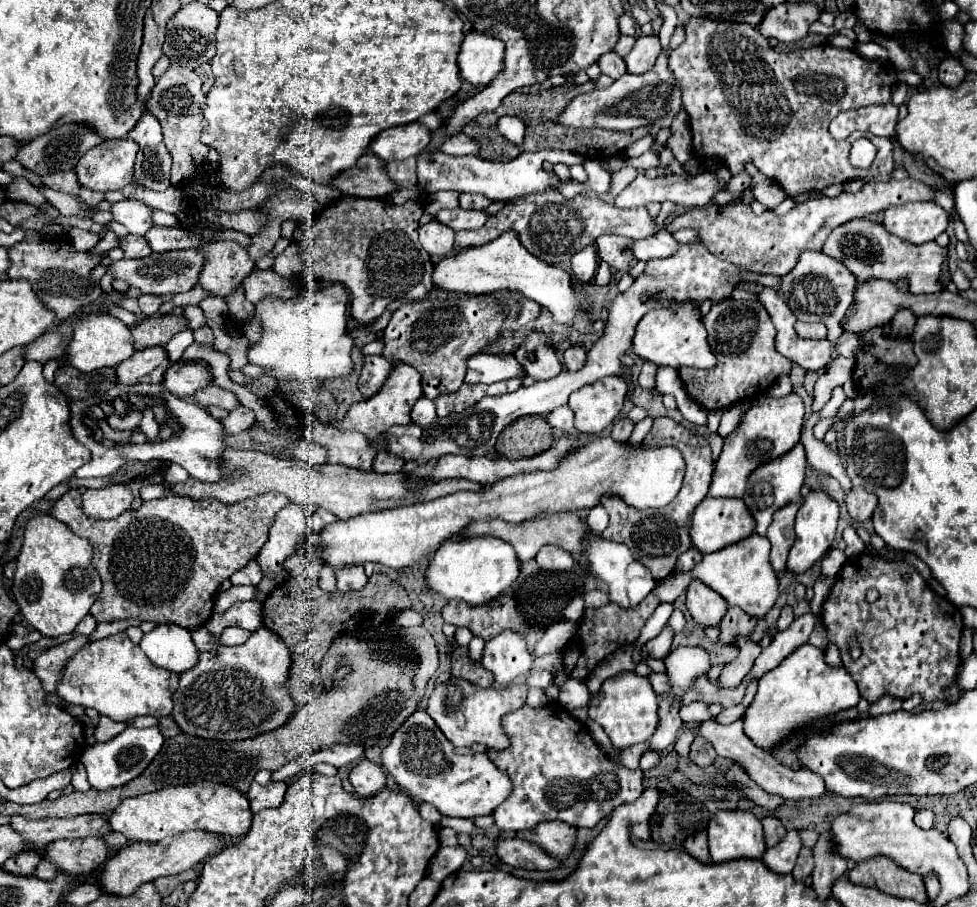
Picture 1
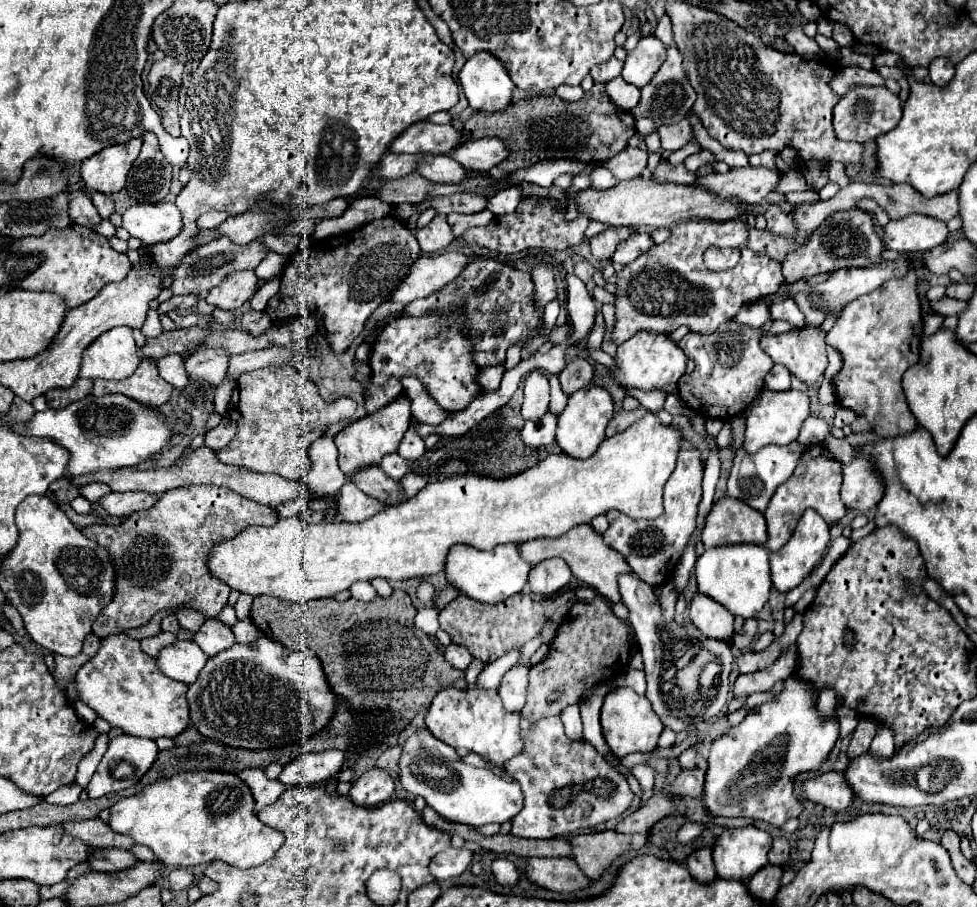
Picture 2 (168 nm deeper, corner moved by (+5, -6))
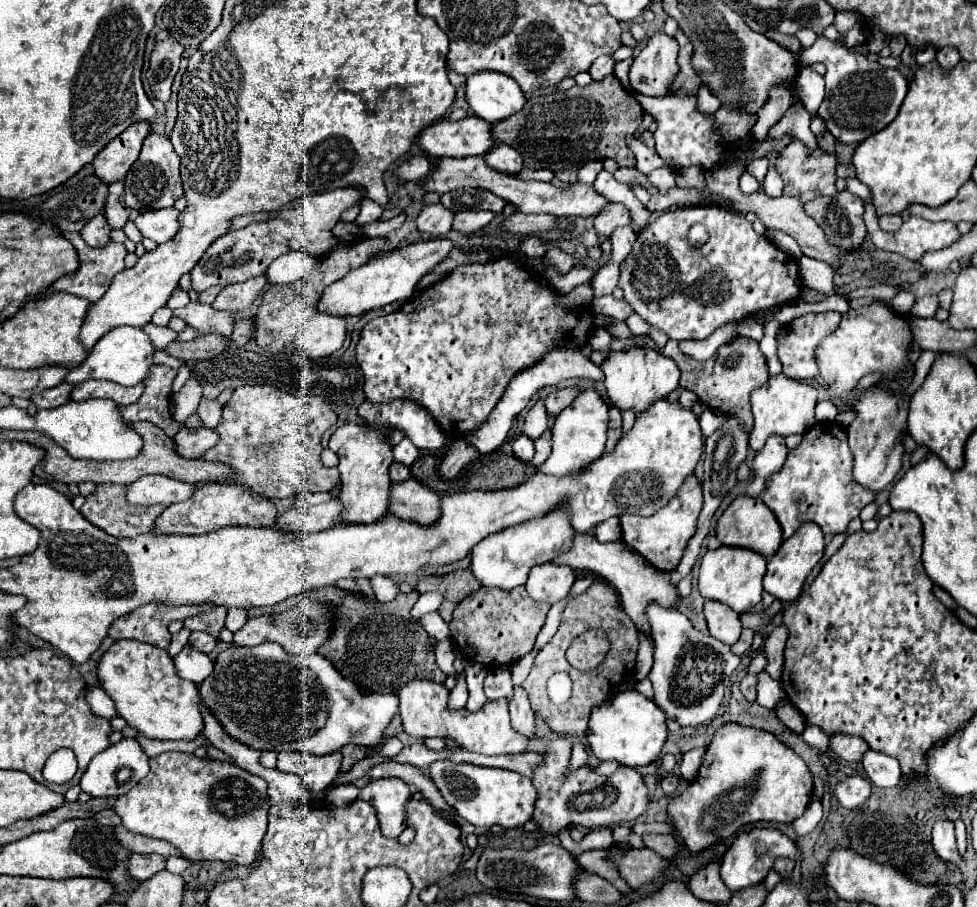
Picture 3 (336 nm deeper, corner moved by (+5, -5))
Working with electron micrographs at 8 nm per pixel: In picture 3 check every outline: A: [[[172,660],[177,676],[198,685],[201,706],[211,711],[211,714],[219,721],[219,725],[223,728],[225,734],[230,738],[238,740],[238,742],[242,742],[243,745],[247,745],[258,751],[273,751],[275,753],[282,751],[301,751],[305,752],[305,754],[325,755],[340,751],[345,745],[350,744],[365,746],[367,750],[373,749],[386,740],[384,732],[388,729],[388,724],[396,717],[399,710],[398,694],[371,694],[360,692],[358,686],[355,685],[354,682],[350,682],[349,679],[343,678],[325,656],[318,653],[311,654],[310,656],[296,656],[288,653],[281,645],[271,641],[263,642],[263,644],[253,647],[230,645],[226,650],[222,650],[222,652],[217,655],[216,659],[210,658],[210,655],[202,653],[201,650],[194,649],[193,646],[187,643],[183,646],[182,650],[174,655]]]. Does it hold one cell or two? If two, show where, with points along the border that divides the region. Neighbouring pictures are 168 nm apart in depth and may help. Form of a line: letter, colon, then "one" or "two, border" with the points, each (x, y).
A: two, border (214, 659), (210, 674), (197, 684)

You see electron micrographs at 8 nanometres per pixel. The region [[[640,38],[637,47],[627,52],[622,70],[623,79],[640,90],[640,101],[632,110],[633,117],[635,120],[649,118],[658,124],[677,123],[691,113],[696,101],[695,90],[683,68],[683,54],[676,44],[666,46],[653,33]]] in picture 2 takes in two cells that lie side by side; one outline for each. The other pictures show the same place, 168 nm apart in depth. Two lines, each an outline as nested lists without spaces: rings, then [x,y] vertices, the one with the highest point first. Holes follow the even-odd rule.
[[[653,33],[640,38],[637,47],[627,52],[622,70],[623,79],[639,90],[652,81],[661,65],[667,60],[668,52],[668,46]]]
[[[676,44],[668,46],[667,60],[661,65],[652,81],[640,89],[640,101],[632,110],[635,120],[643,117],[652,119],[658,124],[674,124],[691,113],[696,101],[696,94],[695,90],[691,88],[688,75],[685,74],[682,61],[683,54]]]

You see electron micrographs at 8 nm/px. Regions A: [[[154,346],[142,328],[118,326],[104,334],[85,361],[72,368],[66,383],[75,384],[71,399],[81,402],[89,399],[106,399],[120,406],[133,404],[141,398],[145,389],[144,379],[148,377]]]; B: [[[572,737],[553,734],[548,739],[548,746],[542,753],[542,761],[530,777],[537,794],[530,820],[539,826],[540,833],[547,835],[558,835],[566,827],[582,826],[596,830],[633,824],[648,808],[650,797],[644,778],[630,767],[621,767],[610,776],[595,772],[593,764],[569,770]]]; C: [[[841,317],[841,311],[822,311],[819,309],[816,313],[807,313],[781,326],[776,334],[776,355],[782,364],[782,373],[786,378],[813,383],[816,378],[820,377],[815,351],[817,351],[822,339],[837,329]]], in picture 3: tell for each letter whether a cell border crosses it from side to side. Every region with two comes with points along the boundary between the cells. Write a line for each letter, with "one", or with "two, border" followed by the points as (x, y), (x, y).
A: two, border (143, 383), (126, 386), (108, 379), (92, 378), (75, 385)
B: one
C: one

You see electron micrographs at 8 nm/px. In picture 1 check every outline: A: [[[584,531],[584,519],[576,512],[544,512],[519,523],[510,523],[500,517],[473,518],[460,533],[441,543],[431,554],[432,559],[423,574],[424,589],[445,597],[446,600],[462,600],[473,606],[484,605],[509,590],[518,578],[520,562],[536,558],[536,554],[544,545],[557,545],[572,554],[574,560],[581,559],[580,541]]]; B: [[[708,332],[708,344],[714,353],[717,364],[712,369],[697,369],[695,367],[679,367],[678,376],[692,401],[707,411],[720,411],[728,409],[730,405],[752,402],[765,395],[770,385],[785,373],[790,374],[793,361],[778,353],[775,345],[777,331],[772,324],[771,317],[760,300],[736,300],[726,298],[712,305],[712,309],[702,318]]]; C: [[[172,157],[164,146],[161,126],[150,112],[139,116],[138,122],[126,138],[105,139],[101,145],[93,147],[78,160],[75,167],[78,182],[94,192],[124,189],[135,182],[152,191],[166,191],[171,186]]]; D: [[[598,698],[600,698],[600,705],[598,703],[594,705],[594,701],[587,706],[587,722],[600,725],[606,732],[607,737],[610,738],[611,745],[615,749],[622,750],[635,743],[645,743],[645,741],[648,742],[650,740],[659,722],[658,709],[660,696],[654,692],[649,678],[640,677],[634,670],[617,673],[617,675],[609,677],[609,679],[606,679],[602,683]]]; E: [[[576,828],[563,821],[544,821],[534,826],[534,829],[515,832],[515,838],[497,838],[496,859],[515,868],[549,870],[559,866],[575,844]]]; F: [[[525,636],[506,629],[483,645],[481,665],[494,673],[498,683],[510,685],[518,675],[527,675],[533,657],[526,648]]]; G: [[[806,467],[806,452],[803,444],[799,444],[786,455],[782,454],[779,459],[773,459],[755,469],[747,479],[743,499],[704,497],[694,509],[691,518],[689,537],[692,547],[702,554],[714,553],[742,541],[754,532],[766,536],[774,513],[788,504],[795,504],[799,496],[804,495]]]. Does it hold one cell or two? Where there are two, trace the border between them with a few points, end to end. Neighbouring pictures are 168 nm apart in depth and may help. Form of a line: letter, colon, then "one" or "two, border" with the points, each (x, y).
A: two, border (452, 539), (475, 536), (495, 536), (501, 538), (511, 546), (519, 562)
B: one
C: two, border (126, 138), (133, 140), (138, 145), (138, 151), (134, 160), (133, 181)
D: one
E: two, border (515, 838), (532, 842), (559, 861)
F: one
G: two, border (743, 499), (753, 518), (755, 531)

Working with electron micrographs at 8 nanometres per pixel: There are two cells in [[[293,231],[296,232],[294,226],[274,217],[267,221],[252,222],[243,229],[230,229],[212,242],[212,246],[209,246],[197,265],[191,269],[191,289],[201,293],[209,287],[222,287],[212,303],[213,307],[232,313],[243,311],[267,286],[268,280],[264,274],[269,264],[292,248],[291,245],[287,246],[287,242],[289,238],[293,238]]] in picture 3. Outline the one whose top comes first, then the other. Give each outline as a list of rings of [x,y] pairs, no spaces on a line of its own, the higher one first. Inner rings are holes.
[[[274,217],[267,221],[252,222],[243,229],[230,229],[212,242],[212,246],[209,246],[197,265],[191,269],[191,289],[201,293],[209,287],[229,286],[264,275],[273,260],[292,248],[291,245],[287,246],[287,242],[289,238],[293,238],[293,231],[296,232],[294,226]]]
[[[265,275],[254,276],[245,282],[230,284],[222,287],[221,292],[216,296],[213,307],[220,311],[236,313],[243,311],[252,304],[259,292],[267,286],[268,280]]]

